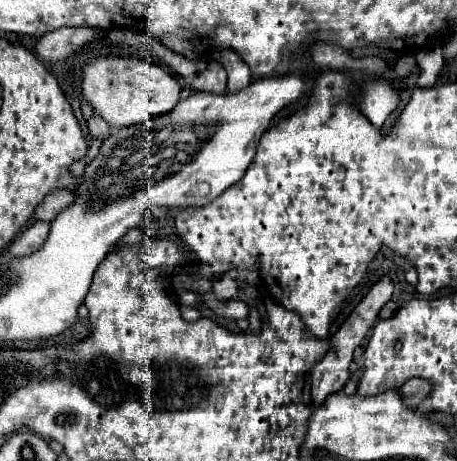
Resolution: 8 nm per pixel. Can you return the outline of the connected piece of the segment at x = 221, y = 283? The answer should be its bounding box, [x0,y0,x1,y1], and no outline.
[213,275,237,299]

